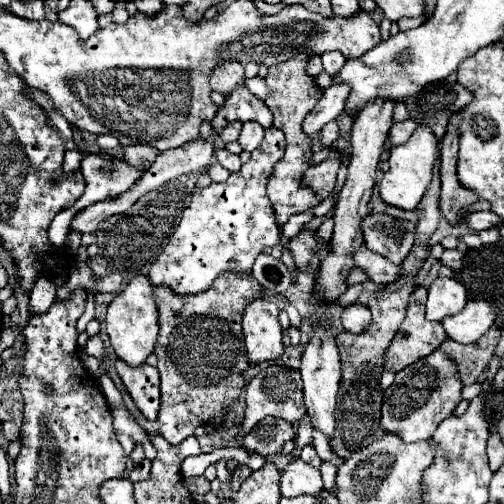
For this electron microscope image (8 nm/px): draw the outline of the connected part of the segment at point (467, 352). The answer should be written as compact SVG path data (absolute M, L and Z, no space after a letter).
M490 328L478 342L474 344L458 344L454 340L446 340L440 348L442 352L446 352L450 358L454 358L462 384L474 384L480 380L480 376L484 374L484 370L488 368L496 344L500 340L500 330L498 328Z

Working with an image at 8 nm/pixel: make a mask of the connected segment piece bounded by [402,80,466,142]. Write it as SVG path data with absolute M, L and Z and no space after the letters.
M436 82L428 84L420 96L412 96L412 100L402 100L408 108L410 120L418 126L428 126L436 134L438 142L444 138L444 128L454 112L464 108L464 86L458 82Z

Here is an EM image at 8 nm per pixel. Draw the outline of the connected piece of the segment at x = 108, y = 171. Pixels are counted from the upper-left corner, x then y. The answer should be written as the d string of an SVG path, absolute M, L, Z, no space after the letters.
M94 154L82 158L80 172L84 176L86 190L74 204L76 210L84 210L88 204L124 194L144 174L144 170L134 170L124 160L110 162Z

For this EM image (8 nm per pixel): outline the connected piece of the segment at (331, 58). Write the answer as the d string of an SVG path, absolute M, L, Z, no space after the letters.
M324 52L322 54L322 64L324 64L324 70L334 76L342 66L344 66L344 56L340 52Z

